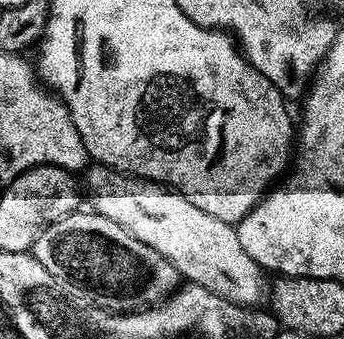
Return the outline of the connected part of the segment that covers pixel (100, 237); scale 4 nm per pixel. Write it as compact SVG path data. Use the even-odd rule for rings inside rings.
M93 211L69 213L64 219L46 225L34 240L32 256L59 281L87 294L98 293L97 304L111 313L151 309L172 296L180 285L176 267L160 251L152 251L148 243L140 243L136 235L128 235L120 223L112 223L112 219L104 219L104 215Z

